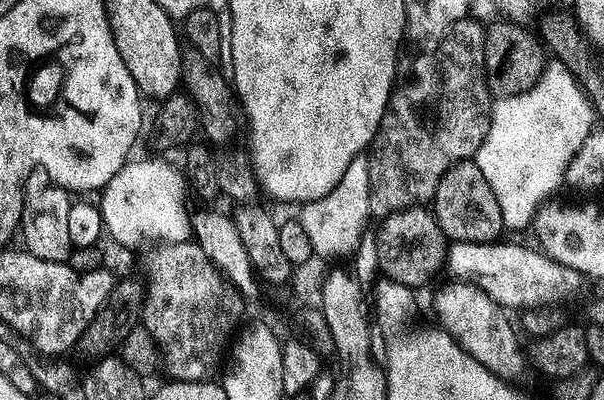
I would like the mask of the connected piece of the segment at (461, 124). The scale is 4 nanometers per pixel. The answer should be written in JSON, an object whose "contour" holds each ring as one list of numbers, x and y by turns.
{"contour":[[466,16,450,27,445,38,433,50,418,54,413,62,413,75,390,94,389,106,371,143,369,213,377,220,392,210,432,203,439,180,454,162,464,162,476,155,491,124,493,102,483,73,485,26,482,23,477,23,473,16]]}

